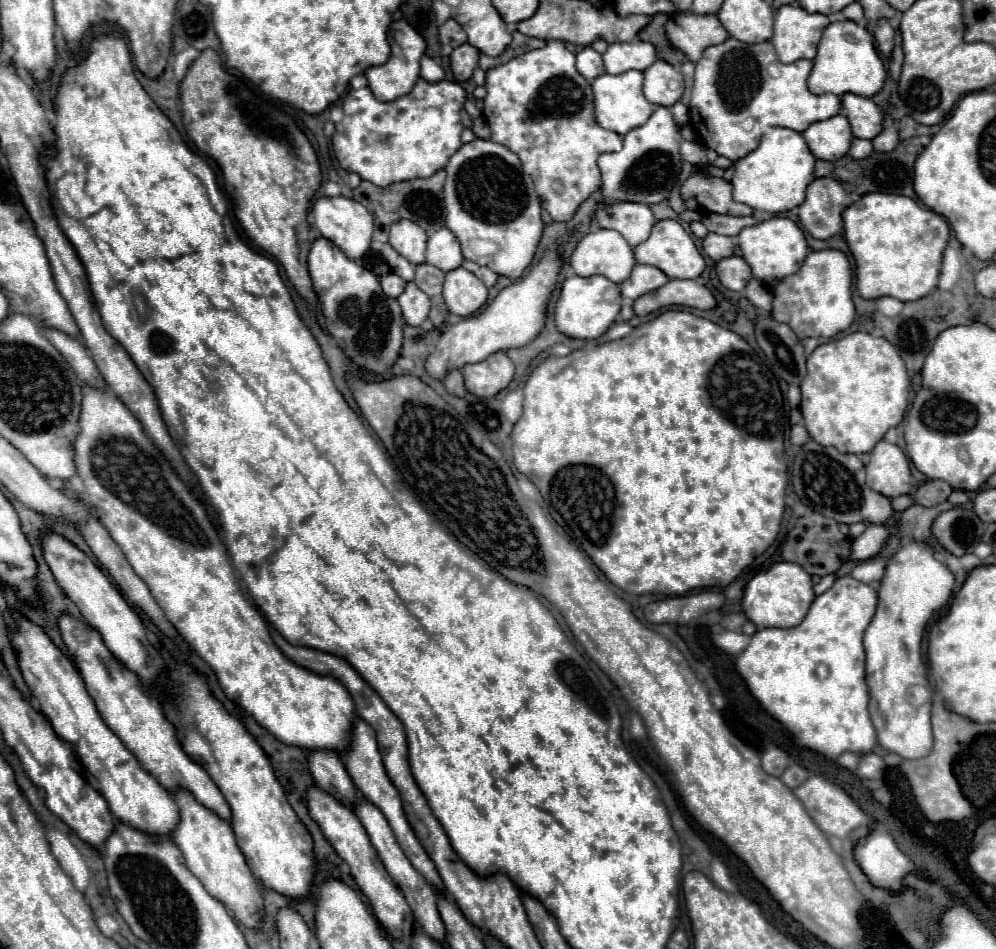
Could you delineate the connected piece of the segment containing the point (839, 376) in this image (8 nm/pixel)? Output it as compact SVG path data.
M862 331L850 333L838 341L816 347L808 357L808 375L800 385L800 409L804 415L804 427L820 445L832 445L840 453L868 453L890 427L896 427L904 419L908 407L908 387L910 379L906 365L892 343L888 343L884 337L872 337L870 333Z

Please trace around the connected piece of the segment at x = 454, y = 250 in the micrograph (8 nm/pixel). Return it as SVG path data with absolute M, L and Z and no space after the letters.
M442 227L428 237L426 263L434 265L442 271L452 271L452 269L460 267L462 261L464 261L464 257L460 251L460 243L448 227Z

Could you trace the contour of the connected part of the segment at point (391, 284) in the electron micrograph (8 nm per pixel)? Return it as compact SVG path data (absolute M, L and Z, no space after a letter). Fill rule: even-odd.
M394 273L384 275L384 277L380 279L380 283L382 283L384 293L386 293L388 297L394 297L394 299L404 291L404 285L406 285L406 281L404 281L404 279L400 279L400 277L398 277L398 275L394 275Z

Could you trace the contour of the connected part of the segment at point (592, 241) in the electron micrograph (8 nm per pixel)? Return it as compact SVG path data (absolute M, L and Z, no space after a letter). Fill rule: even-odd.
M598 229L578 241L570 265L580 277L604 275L614 283L622 283L630 277L636 259L632 247L620 237L620 233Z

